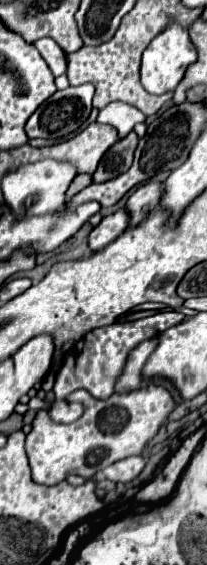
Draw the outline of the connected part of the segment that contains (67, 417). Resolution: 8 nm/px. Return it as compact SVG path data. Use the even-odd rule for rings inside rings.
M163 310L155 316L149 316L149 318L143 318L143 320L137 320L137 322L125 322L125 324L111 324L111 326L103 326L103 328L97 328L97 330L91 330L89 334L85 334L85 338L81 338L73 350L69 350L65 362L63 362L63 368L59 370L57 374L57 380L55 380L55 404L53 408L49 410L49 416L57 423L72 423L79 419L83 412L84 407L80 403L65 402L65 396L83 388L83 390L89 390L95 398L103 400L103 398L109 398L113 394L113 386L115 386L115 380L117 376L121 374L123 366L125 366L125 360L127 360L127 354L129 350L133 350L139 342L143 340L149 340L149 338L155 338L159 336L161 332L165 332L167 328L183 322L185 314L181 312L175 312L175 310Z

